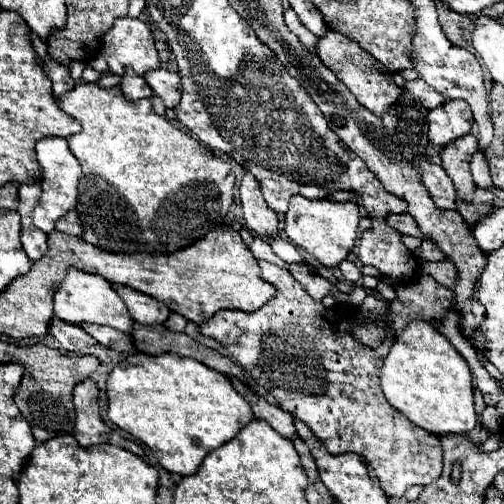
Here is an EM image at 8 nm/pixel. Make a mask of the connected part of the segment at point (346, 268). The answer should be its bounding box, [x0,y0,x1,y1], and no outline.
[338,260,362,283]

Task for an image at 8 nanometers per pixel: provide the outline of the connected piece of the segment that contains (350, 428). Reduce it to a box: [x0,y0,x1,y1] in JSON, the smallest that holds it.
[201,261,443,497]

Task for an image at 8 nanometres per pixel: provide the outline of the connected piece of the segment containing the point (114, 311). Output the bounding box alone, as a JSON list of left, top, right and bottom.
[55,269,133,335]

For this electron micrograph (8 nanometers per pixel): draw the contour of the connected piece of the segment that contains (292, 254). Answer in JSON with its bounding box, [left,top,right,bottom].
[271,239,307,265]

